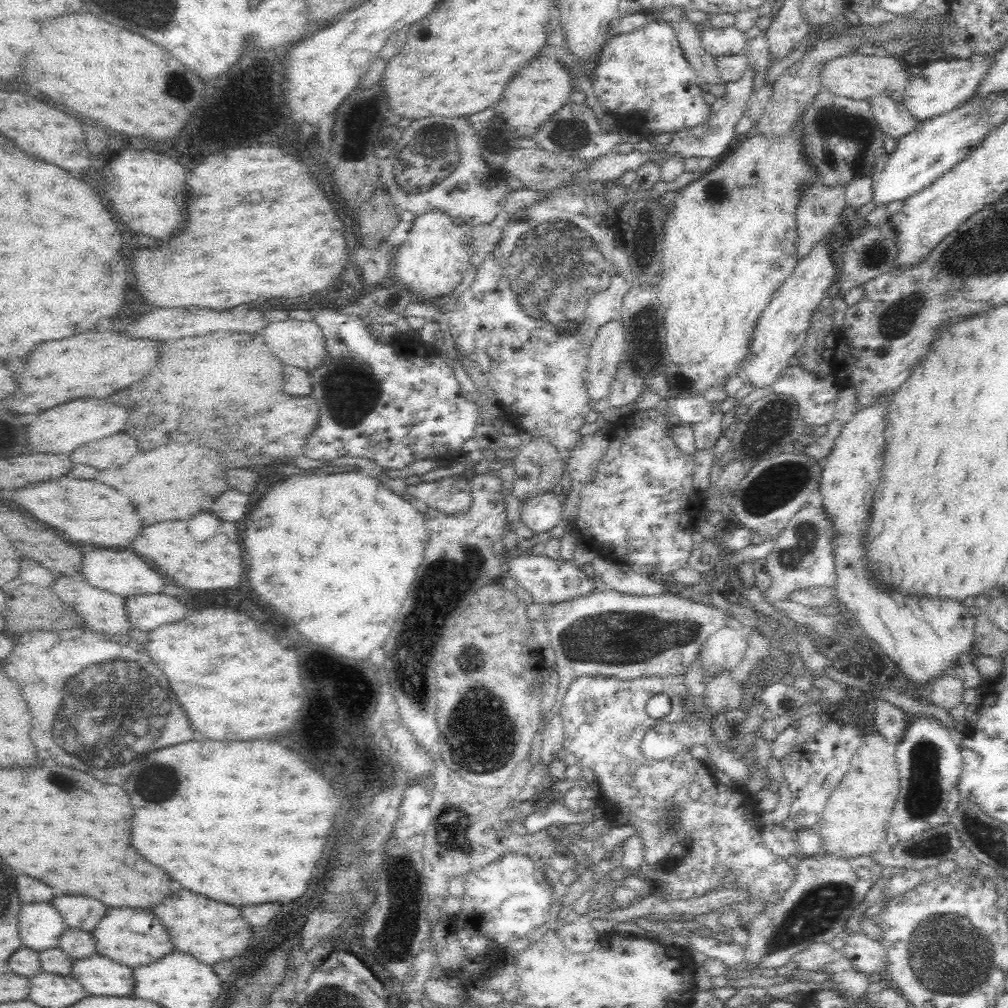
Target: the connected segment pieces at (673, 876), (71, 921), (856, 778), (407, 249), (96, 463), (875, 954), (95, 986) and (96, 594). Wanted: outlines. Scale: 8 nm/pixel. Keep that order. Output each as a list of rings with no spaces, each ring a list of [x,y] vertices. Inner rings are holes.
[[[650,676],[650,678],[640,678],[640,680],[630,680],[630,682],[622,682],[622,686],[620,686],[620,698],[598,698],[596,696],[596,700],[592,702],[592,710],[586,710],[586,712],[582,712],[582,710],[568,710],[562,706],[561,714],[564,716],[564,724],[566,724],[566,732],[564,732],[564,736],[566,736],[566,748],[571,752],[576,754],[577,762],[582,762],[584,766],[590,768],[594,774],[597,776],[596,783],[594,785],[599,786],[600,795],[602,795],[602,801],[604,801],[605,806],[607,806],[607,810],[610,812],[609,817],[615,819],[616,815],[619,812],[624,812],[629,815],[629,822],[627,824],[631,824],[637,828],[637,835],[642,839],[645,845],[645,857],[643,858],[643,866],[642,873],[649,877],[649,881],[652,883],[654,892],[653,895],[659,897],[660,900],[670,900],[670,899],[690,899],[702,896],[710,892],[710,890],[718,890],[721,888],[721,878],[723,874],[728,869],[734,869],[734,871],[738,871],[738,877],[740,877],[740,884],[736,884],[733,888],[744,891],[744,896],[742,901],[754,902],[761,899],[765,899],[765,903],[767,907],[775,902],[778,902],[782,895],[792,886],[792,883],[795,879],[795,869],[790,865],[790,861],[787,858],[782,858],[780,856],[776,856],[772,854],[768,849],[766,849],[766,845],[762,841],[761,836],[759,835],[760,828],[754,827],[754,818],[760,815],[760,811],[757,809],[757,801],[755,796],[746,795],[746,791],[744,790],[743,785],[730,783],[727,780],[721,778],[713,769],[709,766],[708,762],[702,762],[694,759],[692,755],[690,755],[690,749],[682,750],[680,754],[676,754],[676,756],[672,756],[672,758],[666,758],[660,761],[652,761],[648,759],[648,757],[644,757],[644,753],[640,752],[640,742],[642,742],[646,732],[650,730],[653,726],[656,726],[660,721],[657,719],[650,719],[646,714],[646,702],[652,698],[652,696],[657,696],[658,694],[664,694],[670,698],[671,703],[671,711],[661,720],[664,723],[671,723],[672,721],[679,721],[689,717],[692,713],[694,713],[694,709],[692,708],[694,701],[691,698],[690,692],[688,692],[685,684],[684,684],[684,676],[668,676],[668,678],[658,678],[656,676]],[[693,782],[697,782],[700,786],[702,786],[702,794],[700,794],[700,800],[690,800],[689,797],[689,788]]]
[[[60,896],[52,900],[54,908],[64,918],[66,928],[92,931],[98,920],[104,916],[106,906],[98,900],[84,898],[84,896]]]
[[[865,731],[860,746],[851,758],[848,772],[830,792],[816,832],[822,840],[822,853],[842,858],[867,856],[887,839],[886,822],[898,796],[899,772],[894,768],[895,745],[876,731]]]
[[[436,209],[424,212],[414,218],[408,230],[408,240],[396,247],[393,276],[419,299],[429,300],[455,291],[471,265],[468,244],[470,240],[448,214]]]
[[[116,434],[98,442],[84,444],[76,448],[68,458],[72,462],[80,462],[80,464],[104,470],[104,468],[128,462],[128,458],[132,458],[134,454],[136,454],[136,440],[130,436]]]
[[[861,930],[843,932],[843,943],[838,945],[839,952],[850,960],[856,970],[866,973],[882,972],[885,965],[885,950],[882,945],[871,940]]]
[[[96,952],[73,959],[69,975],[86,990],[88,996],[128,996],[132,992],[130,968],[110,962]]]
[[[72,578],[54,580],[52,592],[66,608],[76,611],[90,630],[124,634],[132,628],[124,611],[125,599],[122,596],[105,590],[94,590],[86,580],[76,582]]]

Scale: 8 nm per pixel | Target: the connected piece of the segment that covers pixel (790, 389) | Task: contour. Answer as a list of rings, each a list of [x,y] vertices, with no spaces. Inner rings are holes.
[[[795,362],[783,370],[771,386],[772,393],[796,399],[804,423],[826,427],[832,422],[839,391],[832,374],[826,378],[814,378]]]

